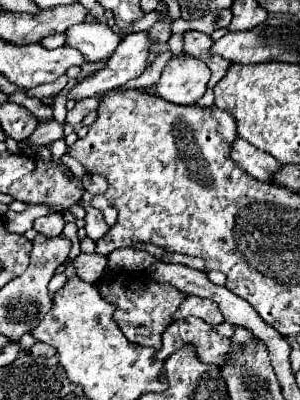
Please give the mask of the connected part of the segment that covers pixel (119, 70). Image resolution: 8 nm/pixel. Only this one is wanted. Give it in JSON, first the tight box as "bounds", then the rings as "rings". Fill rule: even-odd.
{"bounds":[67,33,149,101],"rings":[[[131,33],[125,35],[123,41],[119,43],[115,55],[111,57],[111,61],[107,61],[107,65],[99,71],[95,71],[91,77],[77,81],[69,91],[67,91],[67,99],[73,101],[81,101],[93,95],[99,95],[103,91],[111,91],[121,87],[123,83],[127,83],[129,79],[135,79],[143,73],[143,69],[147,67],[147,59],[149,59],[149,37],[147,33]]]}

